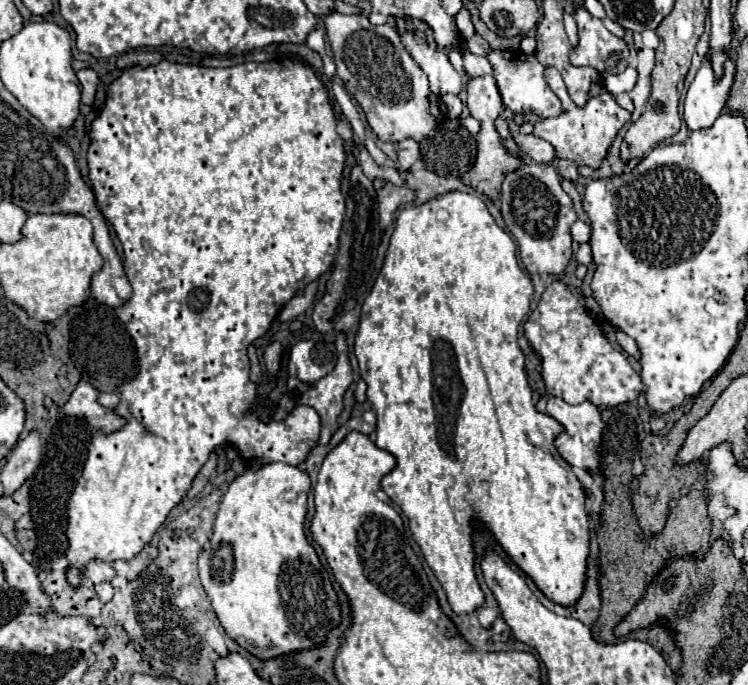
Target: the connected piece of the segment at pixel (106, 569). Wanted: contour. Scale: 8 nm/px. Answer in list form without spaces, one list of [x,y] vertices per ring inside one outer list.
[[[100,559],[88,561],[84,573],[86,573],[86,577],[88,577],[92,583],[102,583],[102,581],[112,581],[112,579],[114,579],[114,569],[112,569],[108,563],[100,561]]]

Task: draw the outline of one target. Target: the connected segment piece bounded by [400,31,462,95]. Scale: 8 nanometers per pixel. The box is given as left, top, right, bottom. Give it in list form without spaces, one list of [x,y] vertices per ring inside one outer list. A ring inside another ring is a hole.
[[[400,31],[400,39],[406,51],[414,57],[414,61],[428,75],[432,93],[436,95],[460,93],[462,79],[458,71],[450,65],[446,51],[438,51],[436,45],[430,45],[422,31]]]

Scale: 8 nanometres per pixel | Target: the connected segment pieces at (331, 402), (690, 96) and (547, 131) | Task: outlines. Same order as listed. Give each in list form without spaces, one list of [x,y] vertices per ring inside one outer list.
[[[343,332],[337,333],[335,345],[337,362],[334,371],[324,379],[318,379],[316,383],[312,383],[304,393],[300,393],[296,401],[296,405],[308,405],[316,409],[316,413],[320,415],[322,429],[320,429],[318,445],[328,445],[332,439],[332,433],[338,429],[336,419],[342,411],[342,397],[352,383],[348,346]]]
[[[706,55],[684,101],[684,121],[690,131],[708,129],[724,111],[732,77],[726,73],[720,81],[712,69],[712,57]]]
[[[548,67],[546,69],[546,83],[548,87],[558,96],[562,104],[562,113],[554,118],[542,119],[538,123],[534,123],[534,131],[532,135],[548,141],[554,151],[556,151],[556,157],[558,159],[570,159],[574,161],[576,165],[588,165],[592,169],[598,169],[602,159],[606,157],[606,151],[610,147],[610,143],[614,141],[616,133],[622,129],[622,125],[630,119],[630,113],[626,109],[622,109],[614,97],[610,93],[600,93],[598,97],[592,97],[584,109],[578,109],[570,95],[568,94],[566,85],[562,78],[562,75],[554,69],[554,67]]]

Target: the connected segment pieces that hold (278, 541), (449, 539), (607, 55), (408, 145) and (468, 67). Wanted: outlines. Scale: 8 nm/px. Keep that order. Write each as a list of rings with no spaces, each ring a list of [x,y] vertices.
[[[268,463],[238,475],[220,501],[210,545],[198,557],[202,585],[226,633],[258,659],[318,647],[326,633],[340,623],[340,605],[330,575],[304,535],[306,495],[310,477],[288,463]]]
[[[448,191],[440,197],[434,197],[422,205],[406,207],[398,213],[394,233],[390,237],[390,245],[384,257],[384,265],[374,281],[370,295],[362,305],[360,325],[354,341],[354,355],[360,365],[360,375],[366,381],[366,397],[376,411],[378,425],[376,425],[376,447],[384,449],[394,455],[396,465],[394,469],[382,477],[382,489],[392,499],[394,505],[402,509],[408,517],[412,535],[420,545],[428,565],[436,573],[438,581],[442,583],[452,609],[458,615],[466,615],[484,603],[484,595],[478,587],[474,575],[474,551],[470,539],[470,519],[478,517],[484,525],[494,533],[496,541],[502,549],[512,557],[512,561],[534,579],[538,589],[554,603],[560,605],[574,605],[584,591],[584,571],[586,571],[586,557],[588,557],[588,513],[584,507],[584,491],[582,483],[572,473],[570,465],[566,465],[556,447],[554,437],[562,431],[560,423],[552,417],[538,413],[532,403],[532,389],[528,387],[526,373],[524,373],[524,353],[518,349],[518,329],[530,311],[530,297],[534,293],[530,277],[520,269],[516,259],[516,245],[514,239],[496,225],[494,217],[490,215],[482,197],[462,193],[462,191]]]
[[[578,7],[574,19],[578,23],[578,45],[570,51],[570,63],[576,67],[596,67],[600,73],[622,73],[628,67],[628,43],[610,33],[604,21],[592,17],[586,7]]]
[[[404,139],[398,143],[398,165],[402,169],[410,169],[410,165],[420,157],[418,143],[414,139]]]
[[[466,53],[464,55],[464,71],[470,77],[488,75],[488,73],[492,73],[492,65],[488,63],[486,57],[480,57],[480,55],[474,55],[474,53]]]

